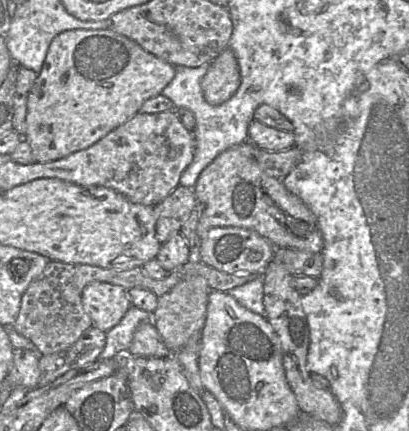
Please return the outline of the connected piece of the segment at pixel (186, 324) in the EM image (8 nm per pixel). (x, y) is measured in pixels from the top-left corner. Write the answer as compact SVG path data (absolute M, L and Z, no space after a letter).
M192 277L181 280L170 291L158 298L152 321L172 353L179 351L193 335L200 333L206 320L210 292L202 277Z

